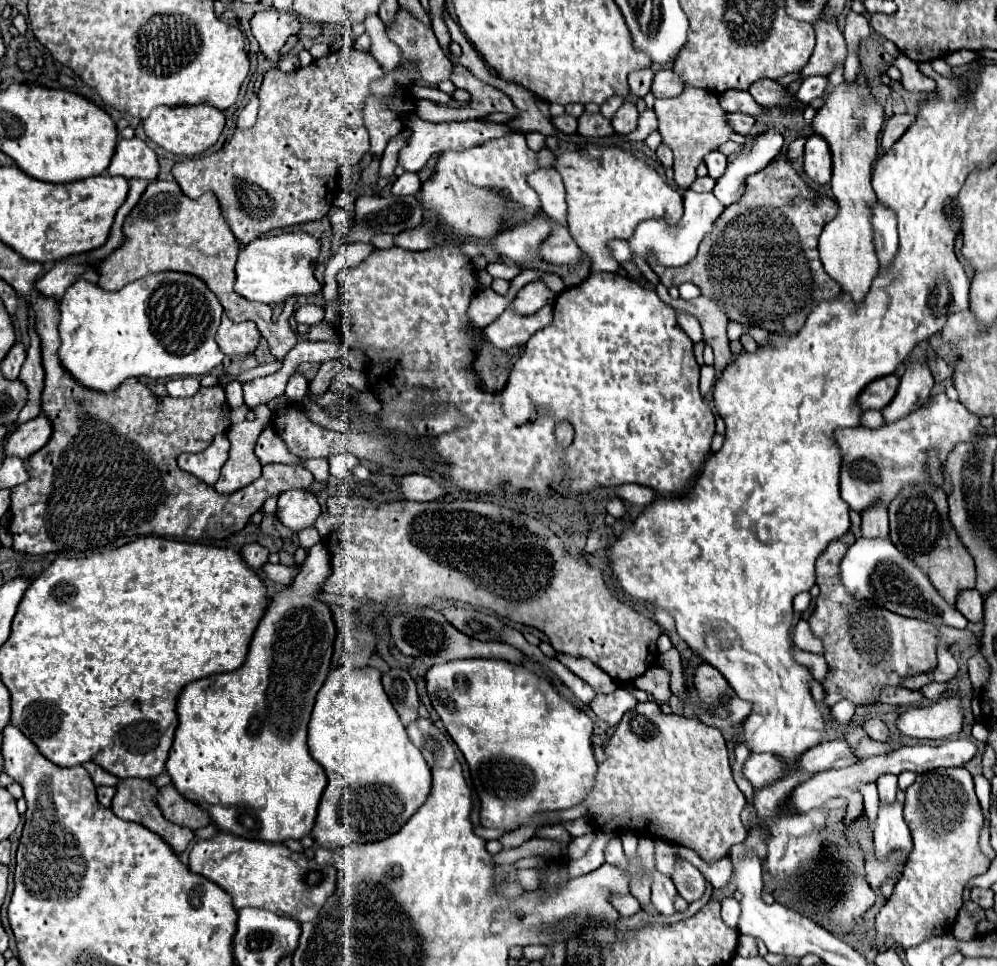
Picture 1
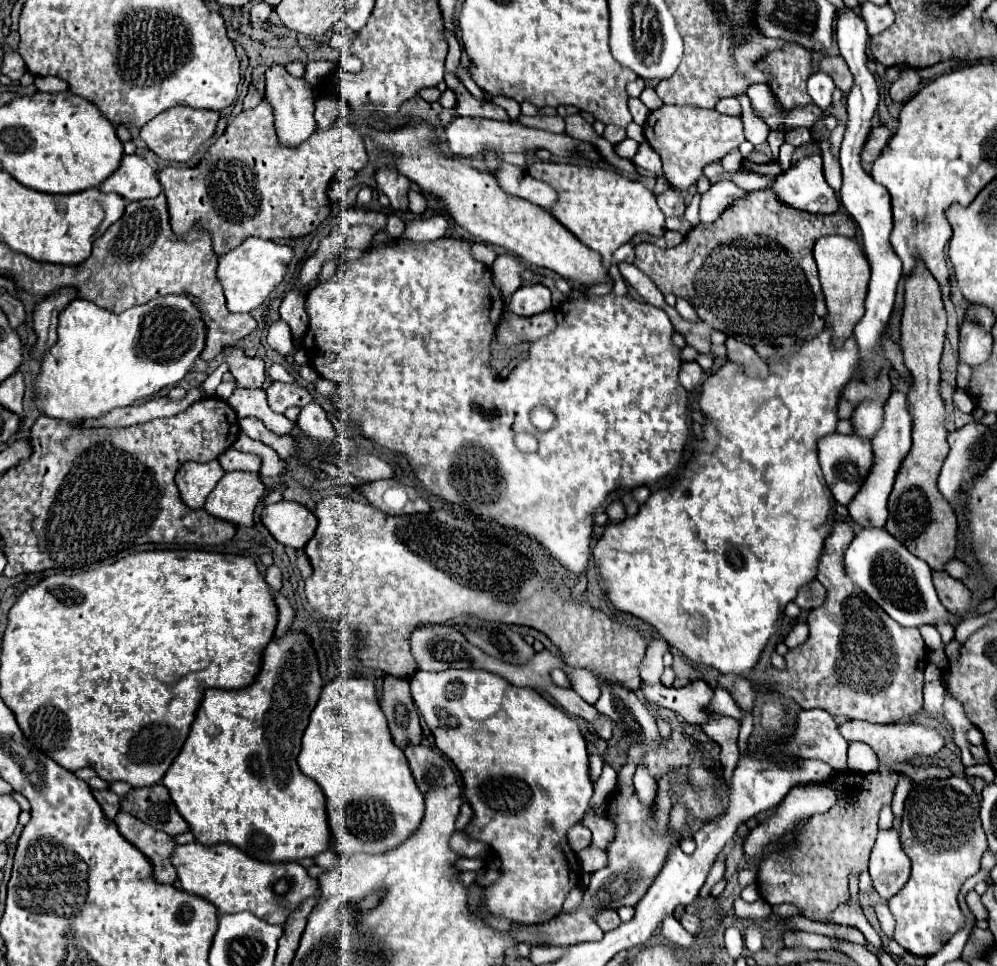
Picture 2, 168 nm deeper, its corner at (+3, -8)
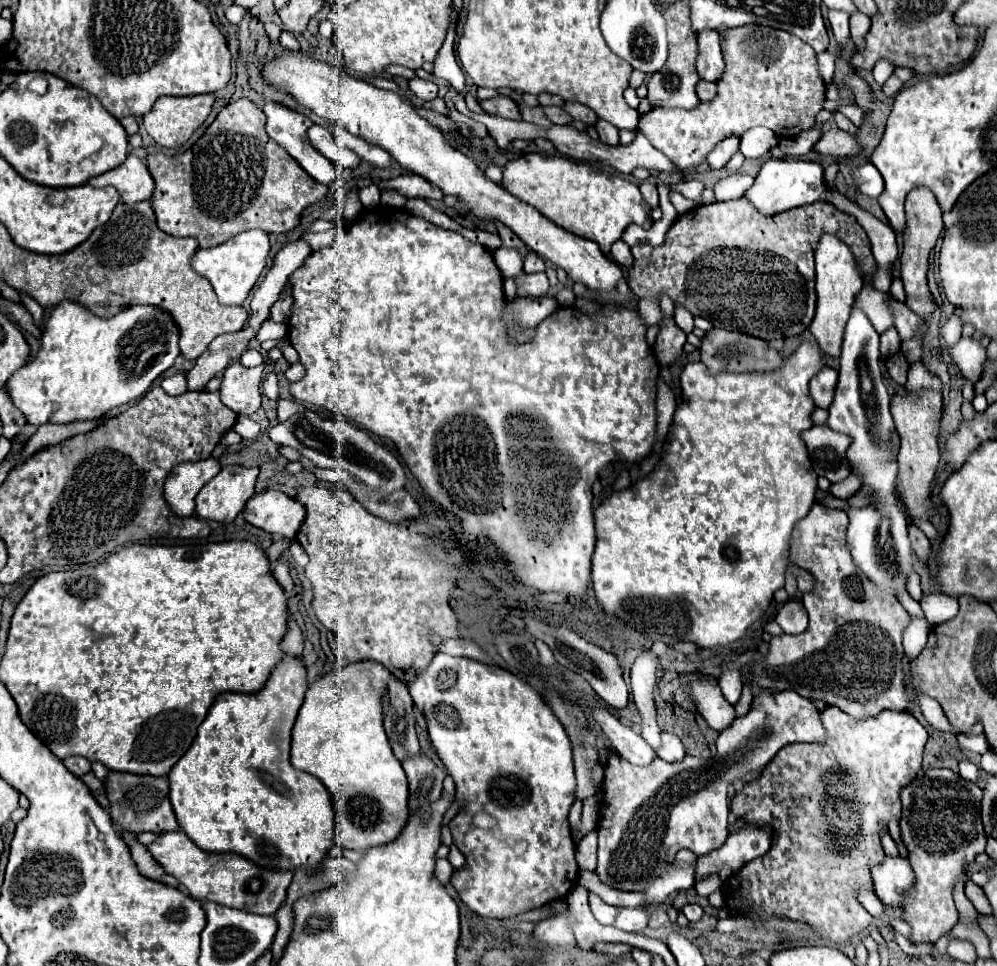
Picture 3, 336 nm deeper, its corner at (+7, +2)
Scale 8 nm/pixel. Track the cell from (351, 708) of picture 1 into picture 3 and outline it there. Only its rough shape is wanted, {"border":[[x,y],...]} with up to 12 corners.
{"border":[[390,672],[306,690],[290,762],[332,794],[340,848],[390,844],[408,780],[382,728]]}

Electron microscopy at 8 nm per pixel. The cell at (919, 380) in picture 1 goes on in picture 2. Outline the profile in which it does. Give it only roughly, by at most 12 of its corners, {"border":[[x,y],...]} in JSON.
{"border":[[892,392],[872,438],[872,470],[848,504],[884,528],[894,476],[912,446],[906,394]]}

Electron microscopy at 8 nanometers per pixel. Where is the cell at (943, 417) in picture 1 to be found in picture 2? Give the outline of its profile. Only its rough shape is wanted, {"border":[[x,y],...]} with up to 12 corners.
{"border":[[834,432],[820,438],[826,486],[846,506],[870,464],[870,440]]}

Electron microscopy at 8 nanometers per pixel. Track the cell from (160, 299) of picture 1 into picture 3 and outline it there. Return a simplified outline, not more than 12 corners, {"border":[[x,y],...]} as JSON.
{"border":[[156,306],[50,312],[6,384],[34,426],[100,418],[180,356]]}

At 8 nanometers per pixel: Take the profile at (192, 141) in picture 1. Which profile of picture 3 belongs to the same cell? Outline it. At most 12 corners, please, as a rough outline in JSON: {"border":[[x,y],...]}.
{"border":[[212,94],[162,96],[144,116],[156,144],[180,148],[208,118]]}

